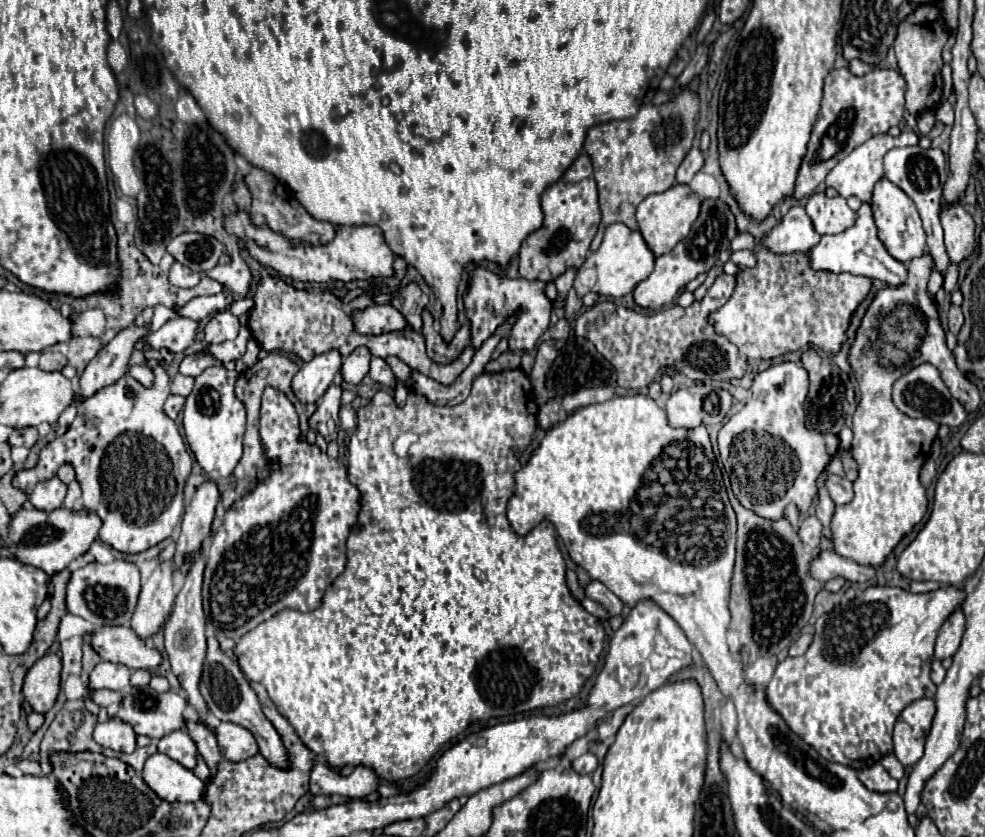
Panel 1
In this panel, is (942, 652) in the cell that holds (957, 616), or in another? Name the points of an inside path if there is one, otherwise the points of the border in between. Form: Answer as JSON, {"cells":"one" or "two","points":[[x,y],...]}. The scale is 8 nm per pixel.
{"cells":"one","points":[[955,643]]}

